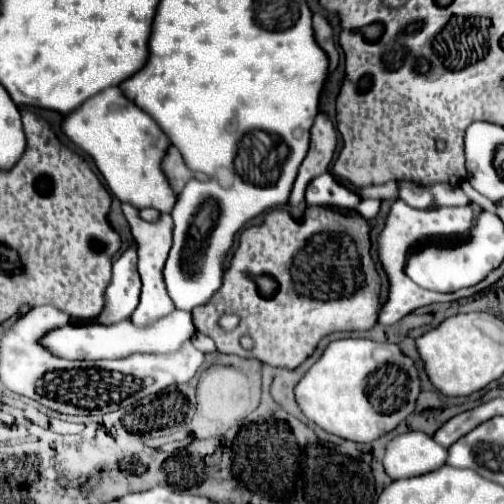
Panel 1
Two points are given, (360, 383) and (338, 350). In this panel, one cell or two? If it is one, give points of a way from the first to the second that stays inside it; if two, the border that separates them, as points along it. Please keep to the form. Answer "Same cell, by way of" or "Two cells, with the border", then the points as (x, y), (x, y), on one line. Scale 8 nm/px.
Same cell, by way of (341, 371)

